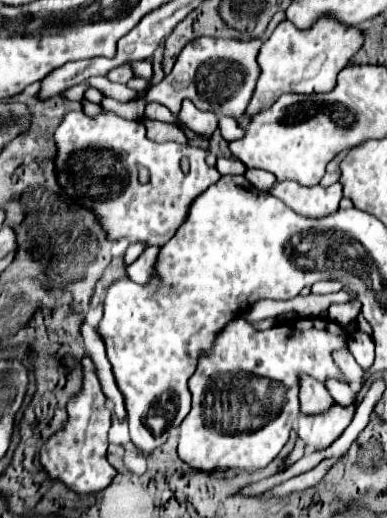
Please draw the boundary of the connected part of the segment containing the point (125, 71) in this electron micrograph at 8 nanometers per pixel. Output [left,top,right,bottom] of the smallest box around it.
[107,65,135,83]

